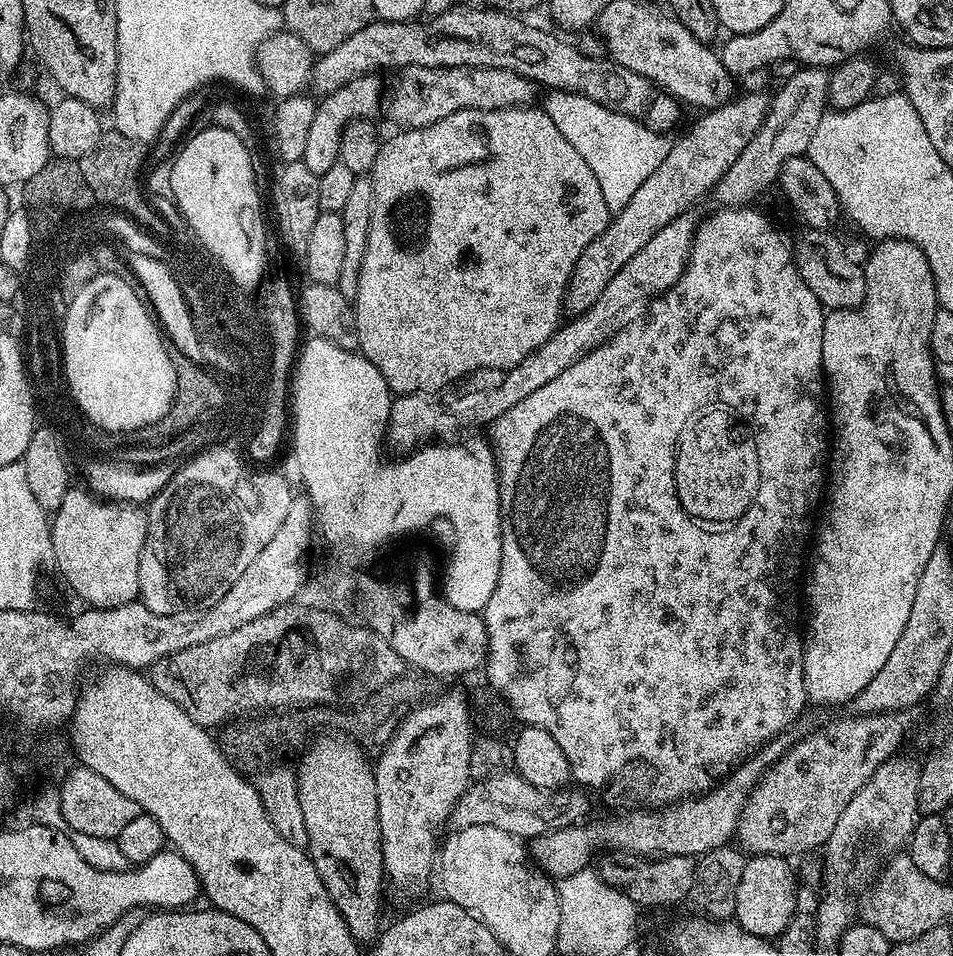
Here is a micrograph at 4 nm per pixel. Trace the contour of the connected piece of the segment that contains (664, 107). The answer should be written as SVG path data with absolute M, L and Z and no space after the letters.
M453 6L447 12L431 17L429 24L419 22L386 21L373 19L372 23L362 26L358 34L350 34L346 42L334 46L332 52L317 55L312 62L312 79L310 88L317 97L323 98L334 94L346 86L354 78L379 73L379 68L501 68L514 70L514 74L522 74L526 79L537 85L545 84L548 90L558 92L573 92L582 94L602 106L623 116L632 116L653 132L667 133L680 120L680 108L676 97L656 87L652 81L642 78L642 74L634 74L620 64L613 64L611 59L595 60L584 52L579 52L572 44L559 40L557 33L543 32L532 24L527 24L524 18L510 12L501 12L491 6L485 8L459 8Z

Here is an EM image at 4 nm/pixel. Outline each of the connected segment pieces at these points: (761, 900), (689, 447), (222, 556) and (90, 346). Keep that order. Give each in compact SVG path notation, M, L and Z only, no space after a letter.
M752 856L745 859L736 892L735 923L745 932L765 938L776 938L797 915L796 876L783 856Z
M708 408L693 416L682 430L676 444L675 488L680 505L692 518L706 524L729 524L740 517L758 490L759 473L756 451L750 446L750 458L732 458L732 420L721 408Z
M228 452L203 454L190 468L177 470L167 488L162 489L147 505L148 529L140 555L139 599L154 614L182 614L199 612L217 604L228 593L230 586L246 571L246 566L258 558L262 546L274 538L290 510L294 493L284 476L276 472L245 470L237 465Z
M100 276L100 281L97 284L87 284L84 292L79 292L78 299L74 310L70 310L68 315L68 338L69 338L69 353L68 353L68 377L70 384L76 387L76 397L79 404L84 404L84 408L92 417L99 421L102 426L112 426L117 429L135 429L138 426L147 424L148 420L156 420L156 415L168 409L169 403L175 398L176 394L176 373L177 369L173 366L174 359L164 355L159 349L156 340L156 331L150 330L148 316L143 316L142 309L138 303L138 292L127 292L124 288L124 280L122 282L110 282L108 276Z

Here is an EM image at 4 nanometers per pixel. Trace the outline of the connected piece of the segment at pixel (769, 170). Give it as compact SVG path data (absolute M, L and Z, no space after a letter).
M802 66L798 74L779 85L776 97L771 97L765 120L754 138L750 139L737 161L730 165L726 174L717 182L714 189L716 204L720 206L748 206L763 188L768 188L780 179L782 166L790 158L807 153L810 138L818 130L828 103L829 73L823 68Z

